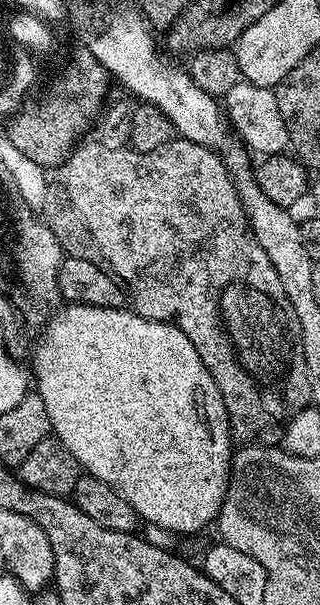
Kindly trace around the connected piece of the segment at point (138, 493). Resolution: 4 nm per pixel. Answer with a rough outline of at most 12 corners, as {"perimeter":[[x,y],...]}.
{"perimeter":[[75,303],[34,389],[141,522],[220,514],[234,438],[172,322]]}

